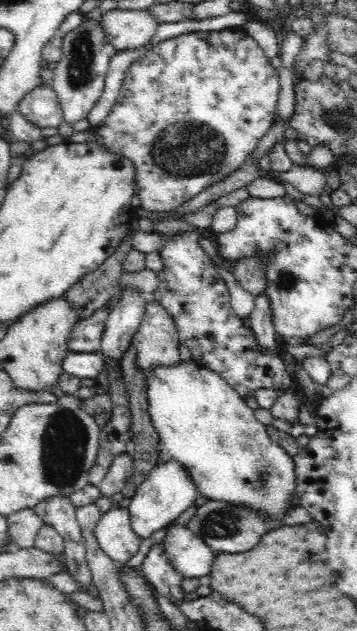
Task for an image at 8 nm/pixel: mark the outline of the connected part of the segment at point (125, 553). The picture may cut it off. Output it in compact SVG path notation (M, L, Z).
M125 504L117 509L111 508L108 513L102 514L94 533L102 552L117 565L125 564L138 554L143 541L132 530L130 513Z

